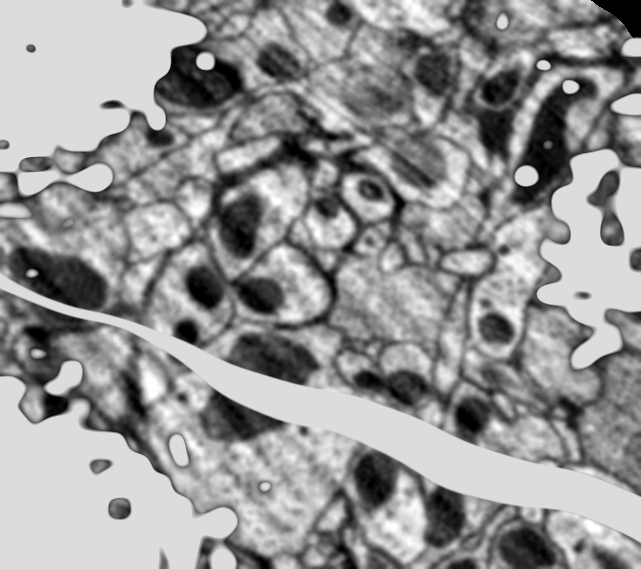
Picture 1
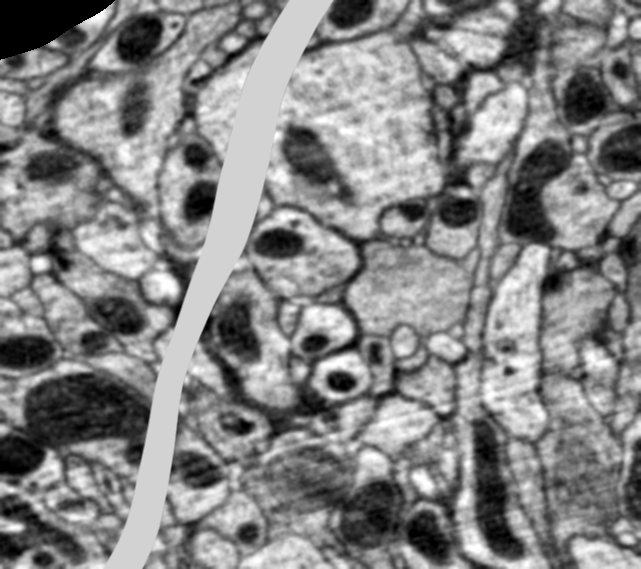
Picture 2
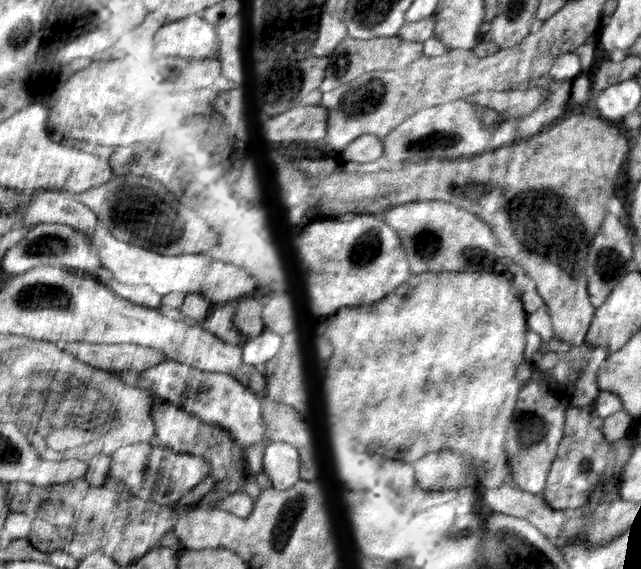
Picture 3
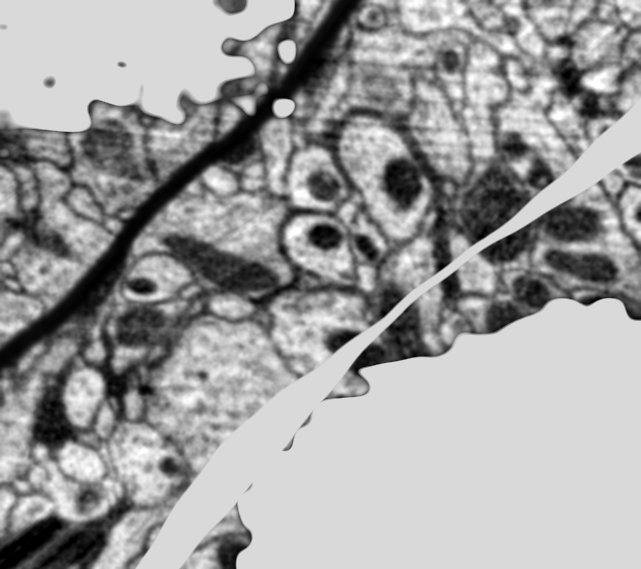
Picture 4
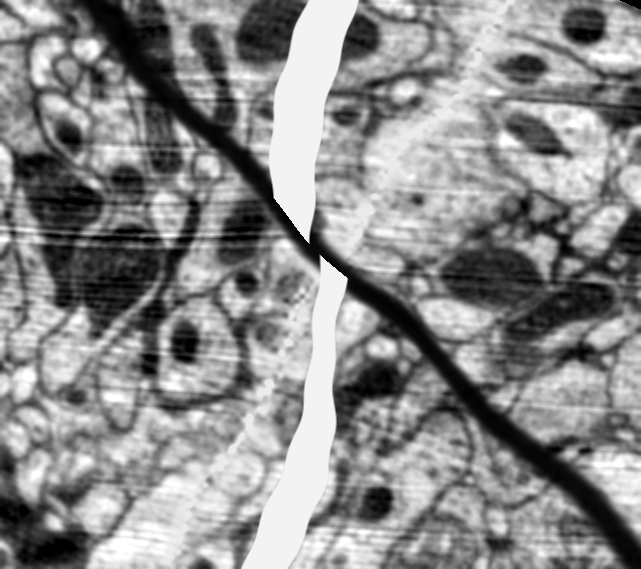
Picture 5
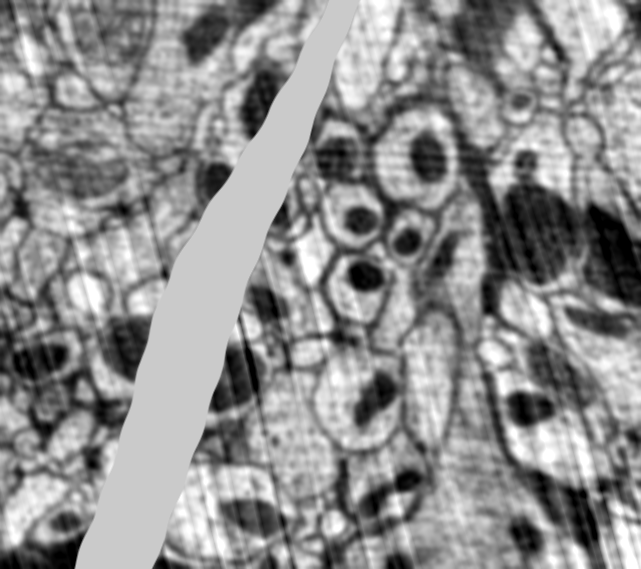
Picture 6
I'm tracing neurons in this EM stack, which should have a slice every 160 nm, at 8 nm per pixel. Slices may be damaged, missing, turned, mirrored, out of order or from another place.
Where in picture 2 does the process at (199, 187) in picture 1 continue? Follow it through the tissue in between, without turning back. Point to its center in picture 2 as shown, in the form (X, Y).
(160, 286)

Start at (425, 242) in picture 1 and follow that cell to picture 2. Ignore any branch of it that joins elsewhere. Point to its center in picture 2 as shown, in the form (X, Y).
(430, 384)

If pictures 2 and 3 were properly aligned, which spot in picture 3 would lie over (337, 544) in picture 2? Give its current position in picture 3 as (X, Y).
(128, 165)

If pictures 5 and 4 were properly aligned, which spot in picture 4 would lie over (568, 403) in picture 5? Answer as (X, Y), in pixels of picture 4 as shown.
(64, 277)

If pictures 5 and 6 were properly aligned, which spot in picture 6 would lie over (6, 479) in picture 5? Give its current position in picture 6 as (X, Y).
(561, 6)

